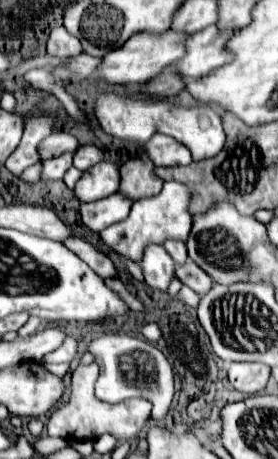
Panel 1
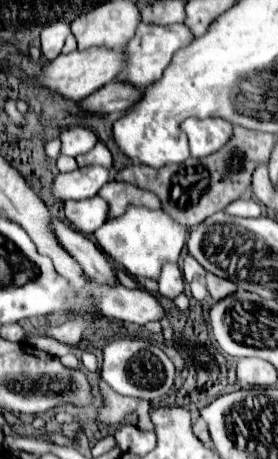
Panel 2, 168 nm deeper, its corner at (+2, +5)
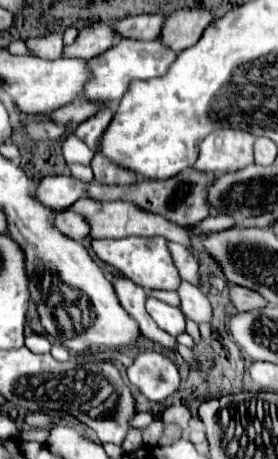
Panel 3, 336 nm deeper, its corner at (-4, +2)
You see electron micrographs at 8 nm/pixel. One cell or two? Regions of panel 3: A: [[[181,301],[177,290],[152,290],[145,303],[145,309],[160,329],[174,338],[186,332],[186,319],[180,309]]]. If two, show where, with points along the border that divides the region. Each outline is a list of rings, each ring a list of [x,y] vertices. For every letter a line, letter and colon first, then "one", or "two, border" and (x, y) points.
A: two, border (149, 296), (154, 296), (159, 300), (178, 306)

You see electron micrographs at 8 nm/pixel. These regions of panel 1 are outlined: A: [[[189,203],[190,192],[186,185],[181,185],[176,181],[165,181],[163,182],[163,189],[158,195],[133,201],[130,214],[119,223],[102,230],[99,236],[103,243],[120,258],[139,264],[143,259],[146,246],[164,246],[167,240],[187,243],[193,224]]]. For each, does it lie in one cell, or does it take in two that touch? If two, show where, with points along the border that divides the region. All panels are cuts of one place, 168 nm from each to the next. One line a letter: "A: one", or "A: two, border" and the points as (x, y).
A: one

